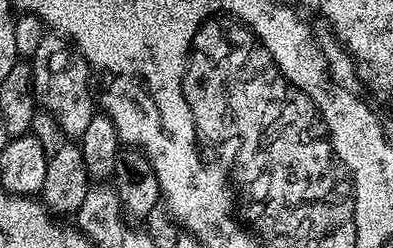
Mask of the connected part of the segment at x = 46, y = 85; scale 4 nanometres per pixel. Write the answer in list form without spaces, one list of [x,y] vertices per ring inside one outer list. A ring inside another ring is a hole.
[[[43,40],[31,58],[33,67],[33,94],[38,106],[53,116],[66,136],[79,139],[87,131],[95,116],[93,93],[89,90],[91,65],[88,60],[68,40]]]

